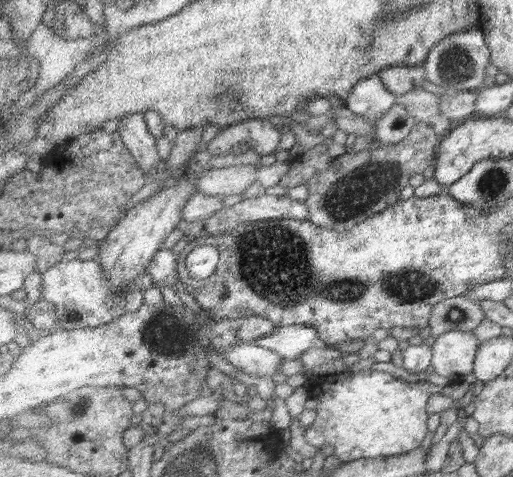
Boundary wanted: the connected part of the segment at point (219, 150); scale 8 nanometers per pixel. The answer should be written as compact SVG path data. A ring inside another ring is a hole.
M246 119L226 127L205 147L212 157L244 154L252 150L258 155L274 153L281 143L284 128L272 125L268 119Z

